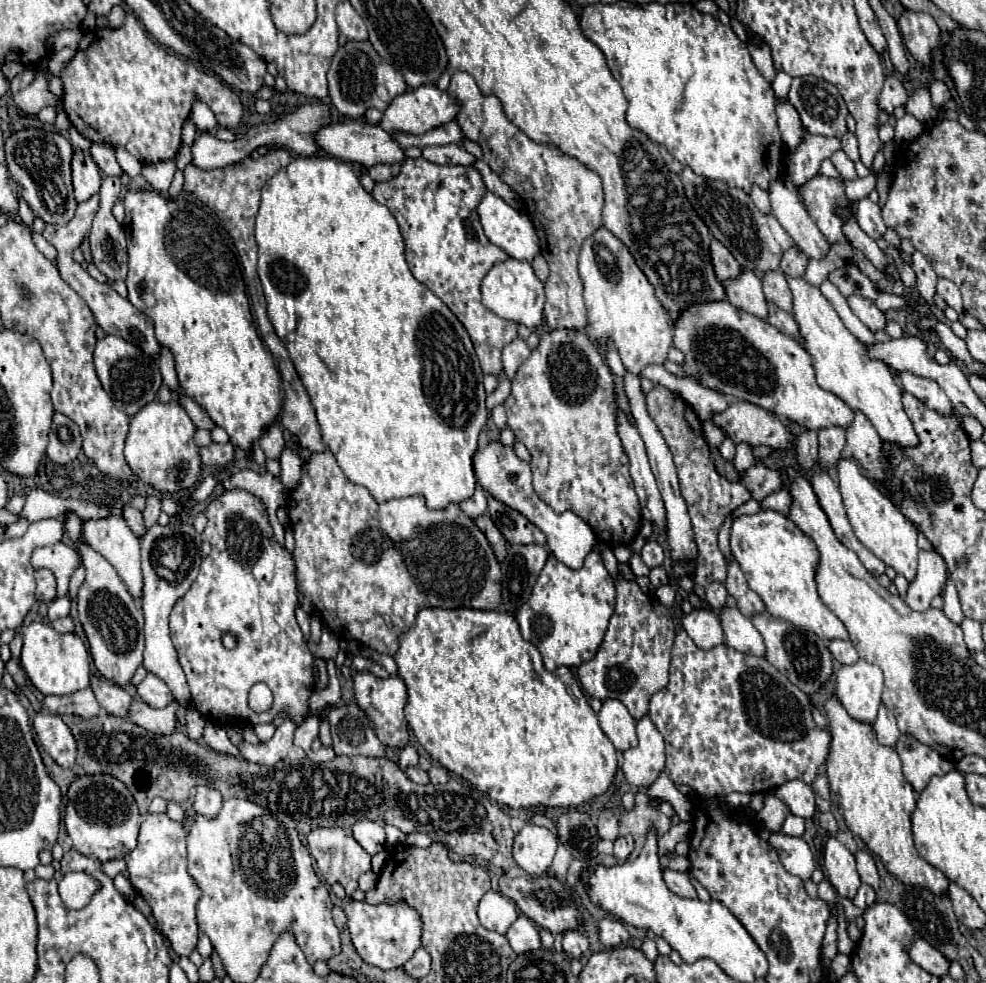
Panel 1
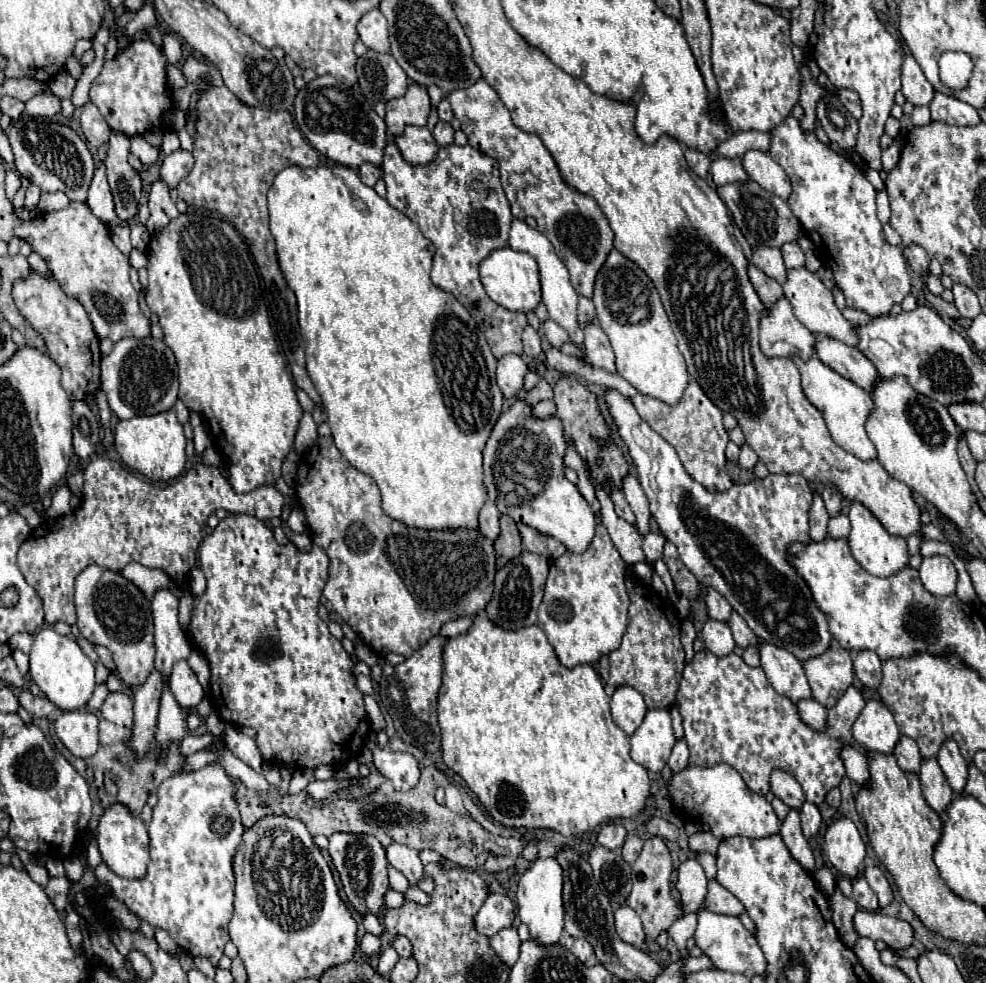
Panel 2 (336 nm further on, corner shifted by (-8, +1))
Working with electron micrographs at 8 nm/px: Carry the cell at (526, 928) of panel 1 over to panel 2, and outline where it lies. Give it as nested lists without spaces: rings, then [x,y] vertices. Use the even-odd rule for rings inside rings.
[[[504,928],[498,934],[494,934],[490,938],[490,948],[494,948],[496,956],[504,964],[512,966],[518,960],[518,954],[520,954],[520,938],[518,938],[516,928]]]

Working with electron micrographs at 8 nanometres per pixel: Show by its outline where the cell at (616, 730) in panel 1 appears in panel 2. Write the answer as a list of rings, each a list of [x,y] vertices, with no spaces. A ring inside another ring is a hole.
[[[618,686],[614,696],[612,696],[612,702],[610,702],[610,708],[612,708],[612,718],[614,722],[630,736],[644,720],[644,714],[646,714],[646,704],[644,704],[644,698],[638,690],[634,690],[632,686]]]

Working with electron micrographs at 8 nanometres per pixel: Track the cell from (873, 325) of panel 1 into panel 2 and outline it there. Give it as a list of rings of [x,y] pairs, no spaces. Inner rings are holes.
[[[788,116],[778,128],[770,130],[772,144],[770,156],[784,168],[790,178],[792,194],[788,198],[788,206],[794,216],[800,220],[808,238],[814,242],[818,256],[824,258],[824,264],[832,270],[838,288],[846,296],[846,306],[866,312],[868,316],[884,316],[890,312],[894,304],[900,304],[902,298],[910,292],[910,274],[906,268],[906,258],[902,248],[890,246],[884,238],[882,224],[876,218],[876,190],[860,172],[860,168],[832,152],[826,144],[822,144],[814,132],[804,132],[800,122],[794,116]]]

